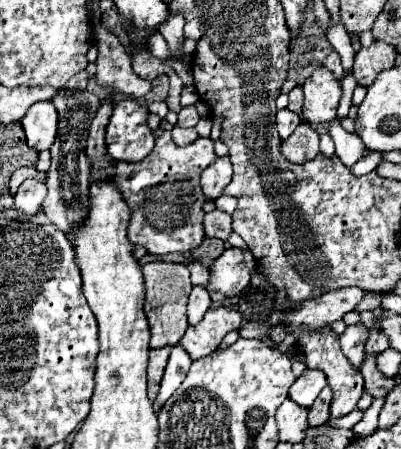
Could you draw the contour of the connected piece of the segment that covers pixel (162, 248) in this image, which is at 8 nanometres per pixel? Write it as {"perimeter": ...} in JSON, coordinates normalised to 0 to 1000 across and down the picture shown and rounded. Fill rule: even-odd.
{"perimeter":[[[409,292],[394,310],[389,323],[379,332],[379,341],[344,359],[344,363],[289,363],[289,390],[284,390],[284,408],[299,416],[309,448],[319,452],[319,461],[329,465],[329,488],[319,501],[319,532],[339,546],[354,546],[369,555],[369,563],[379,568],[414,568],[414,563],[459,563],[474,555],[499,550],[499,541],[509,537],[509,506],[504,506],[504,488],[509,488],[509,470],[504,457],[514,448],[504,421],[499,421],[499,385],[524,372],[539,359],[539,341],[534,341],[534,318],[524,310],[494,310],[464,327],[444,327],[429,314],[424,292]]]}

